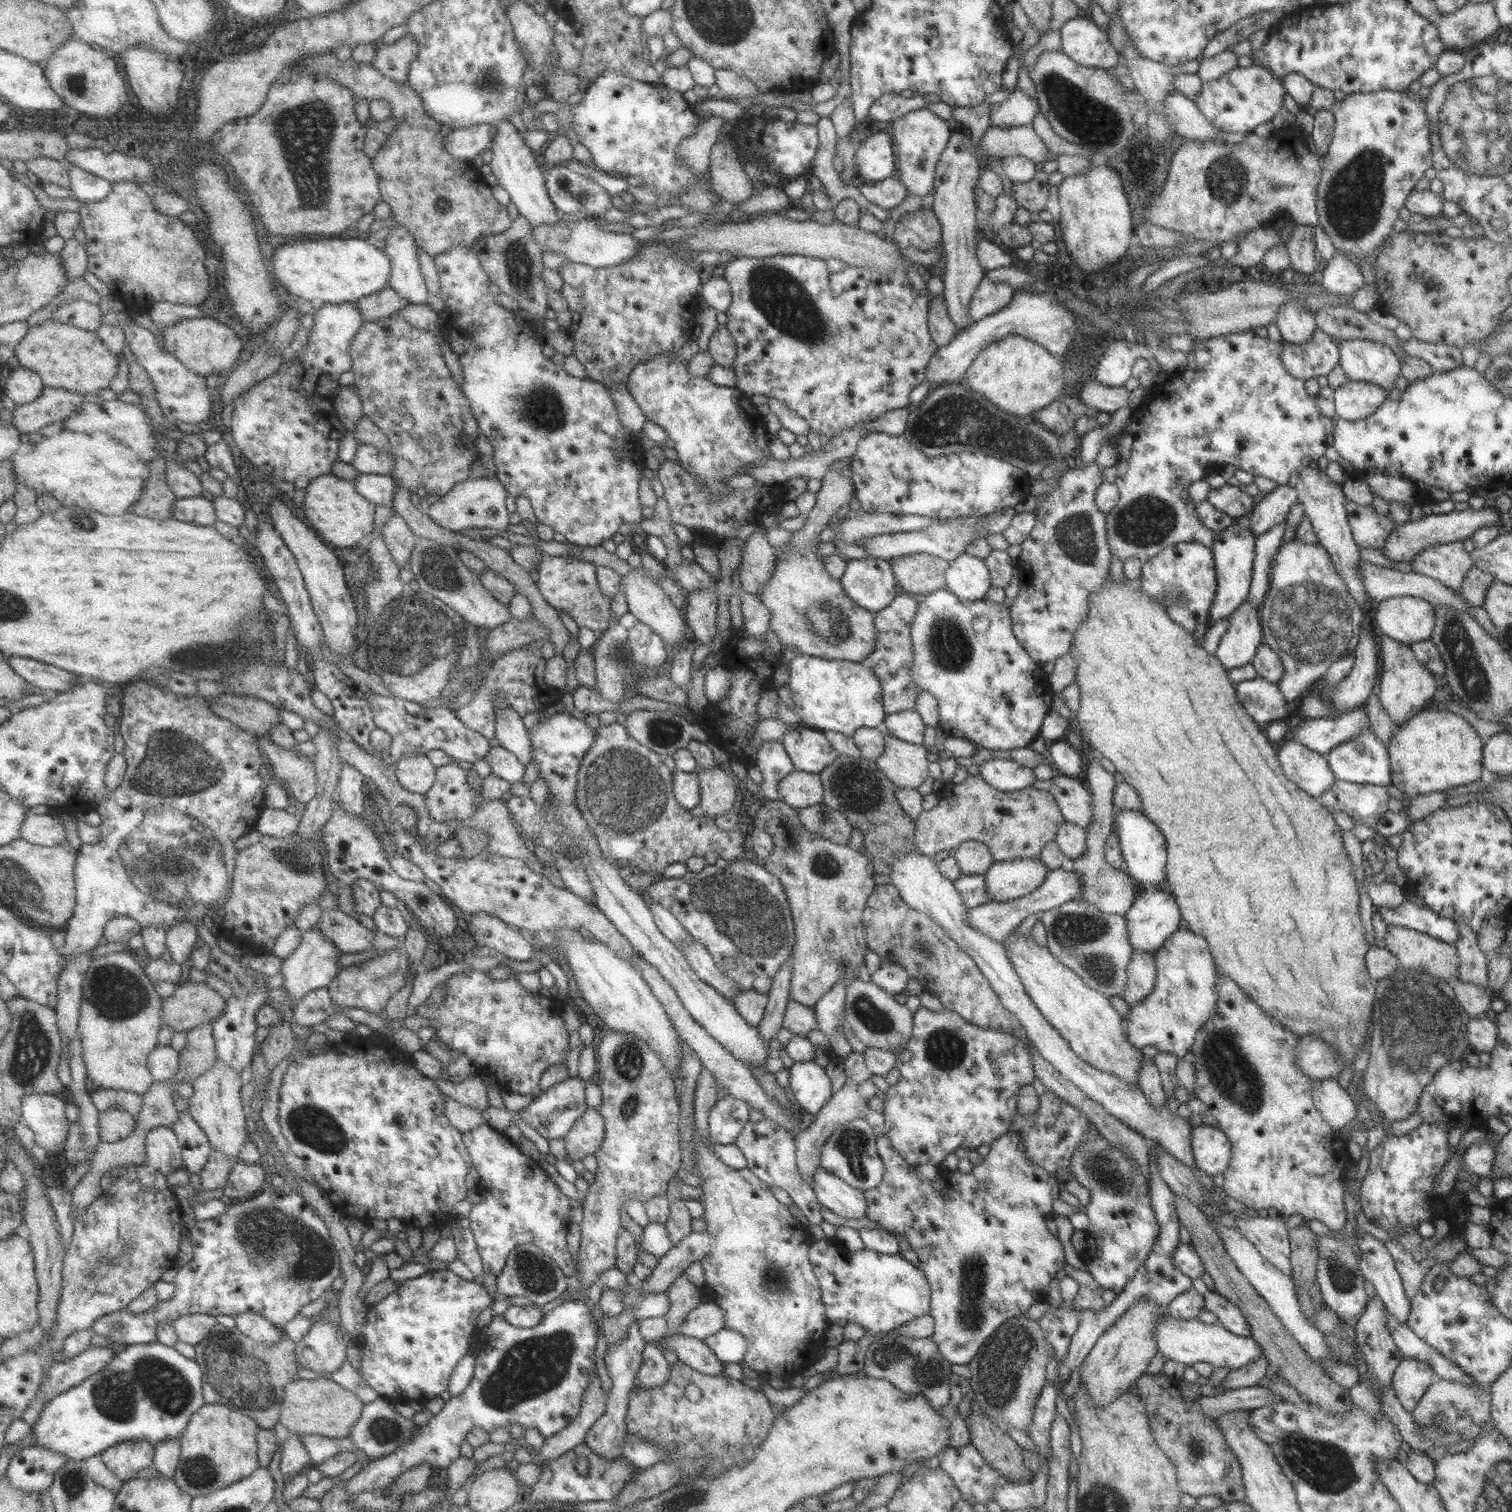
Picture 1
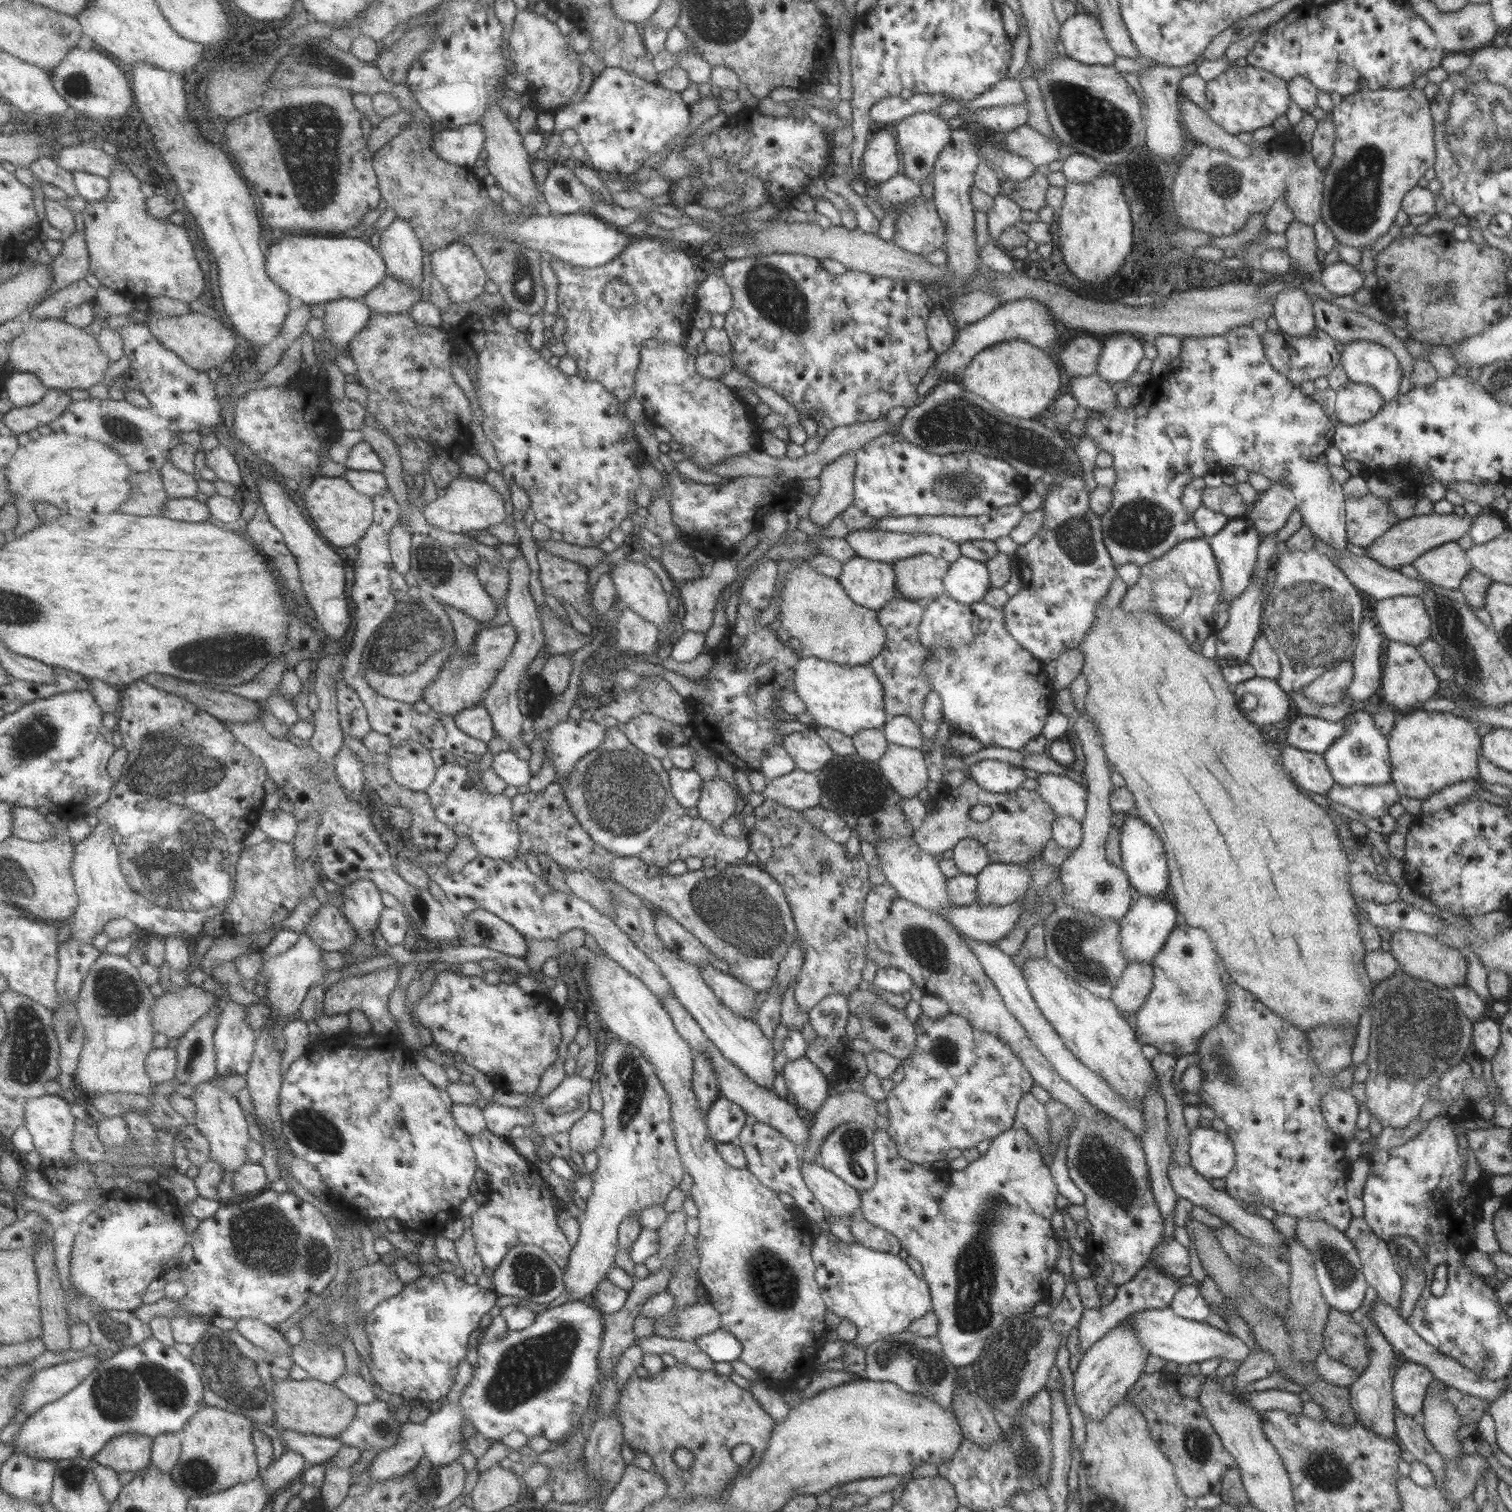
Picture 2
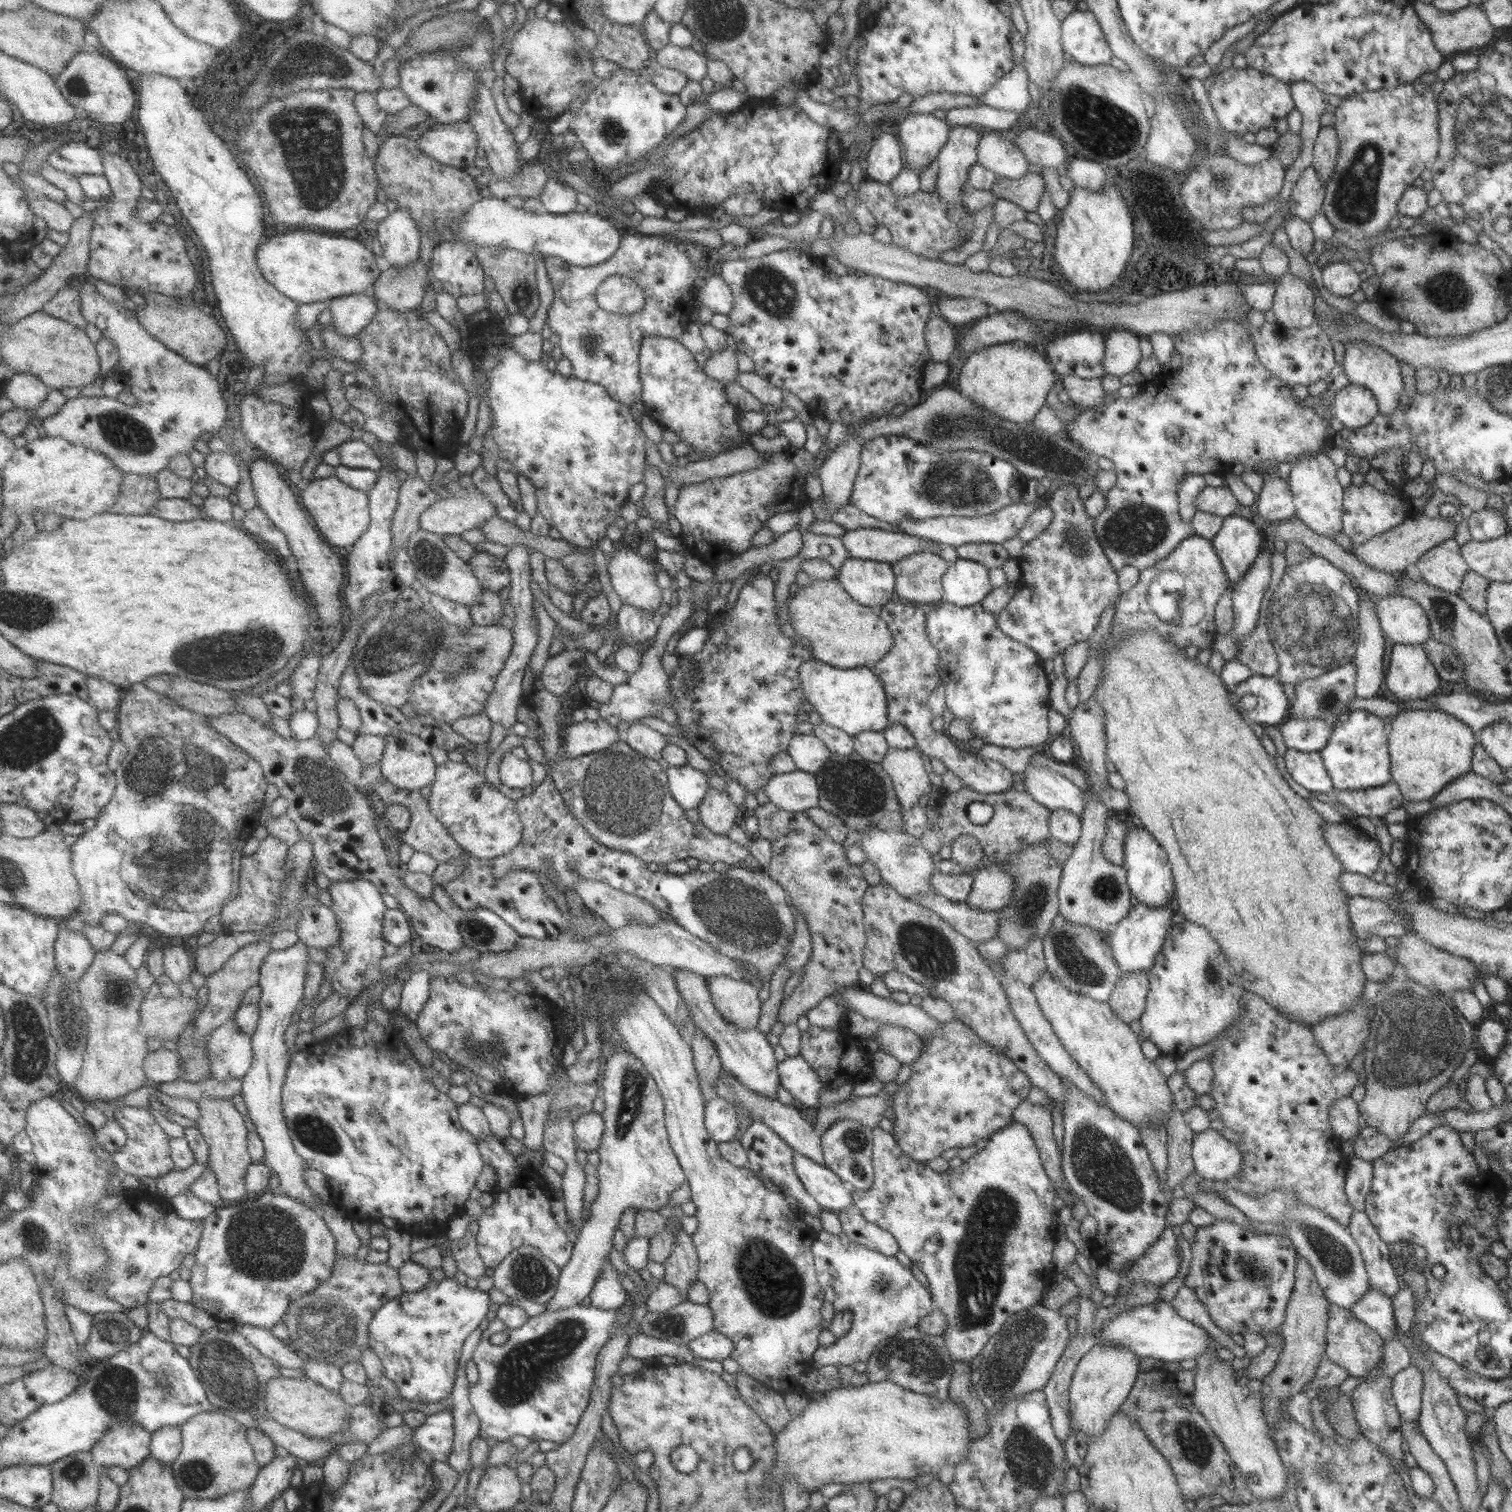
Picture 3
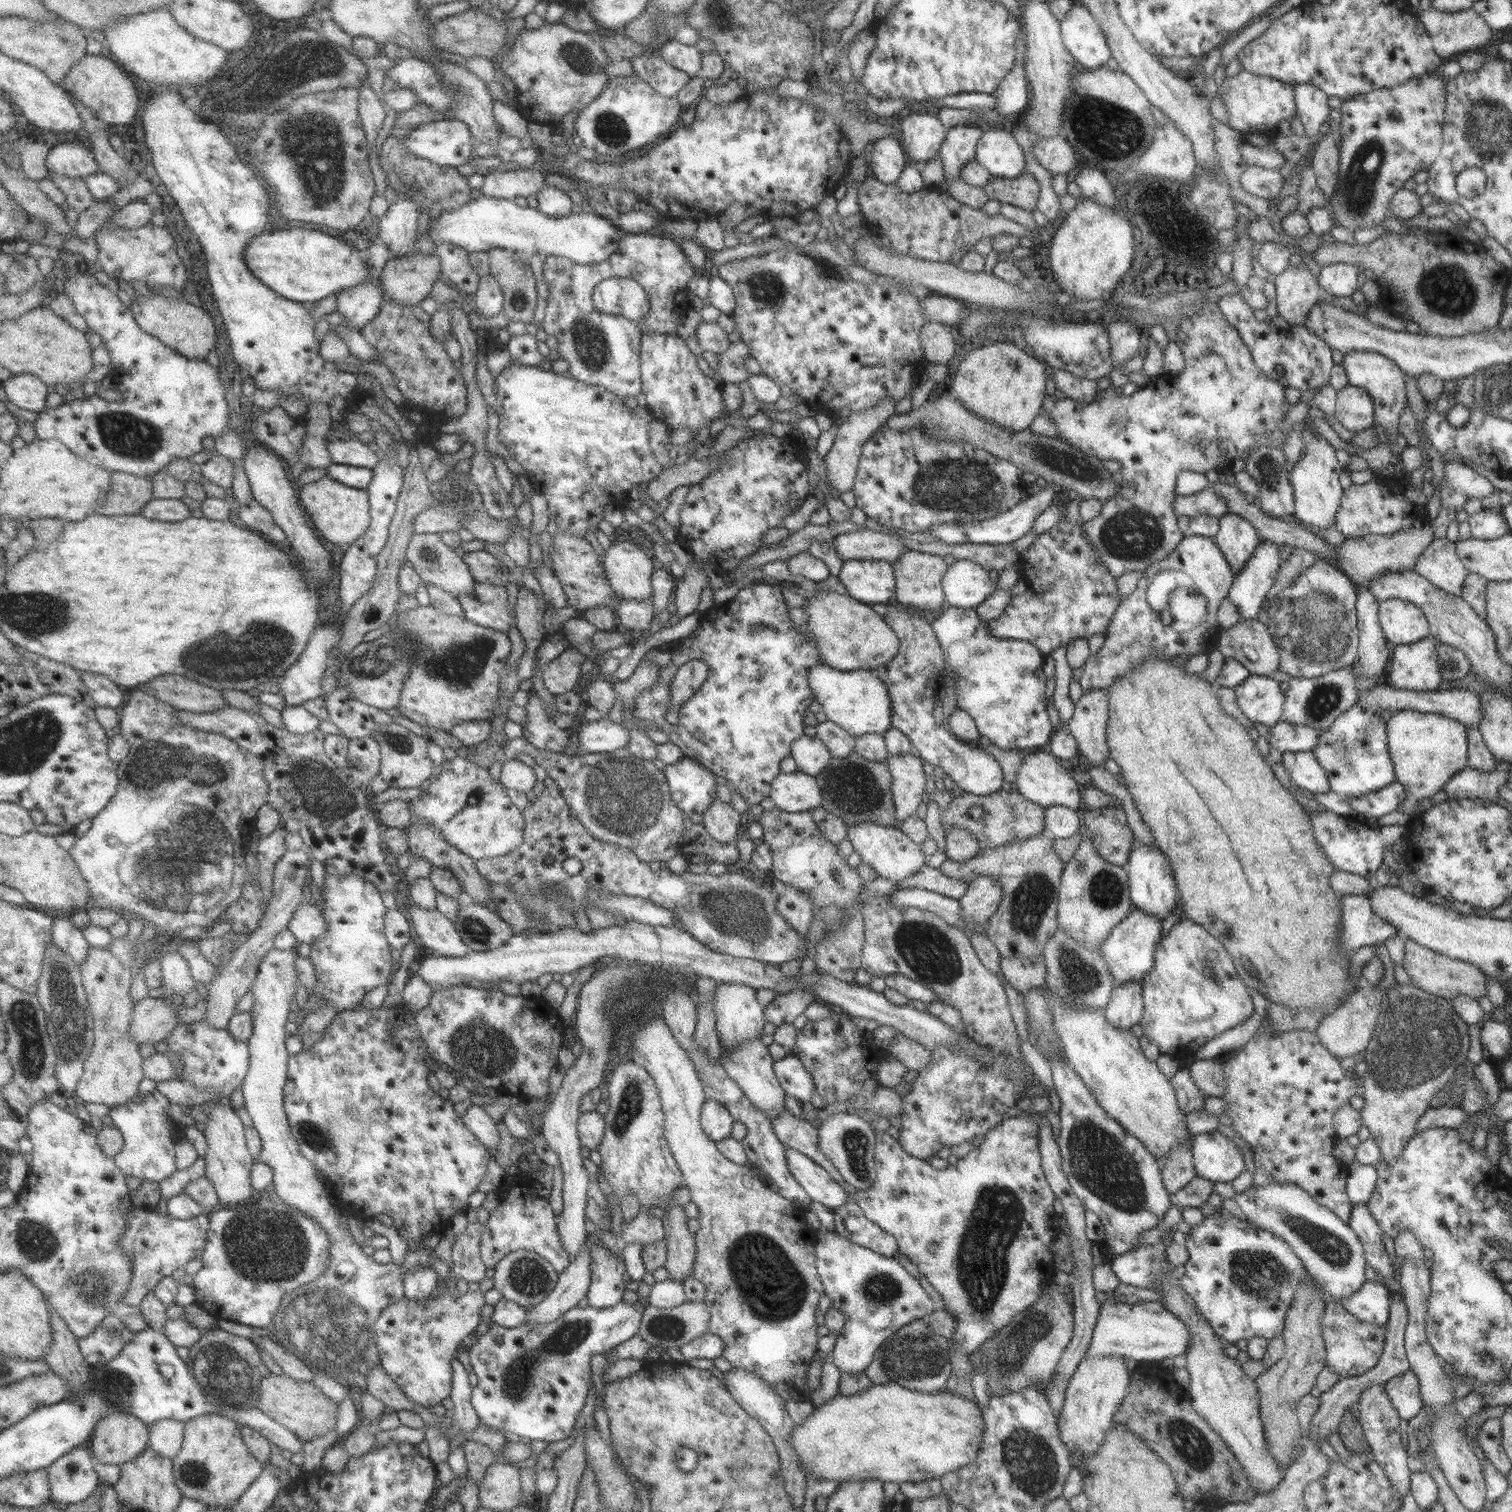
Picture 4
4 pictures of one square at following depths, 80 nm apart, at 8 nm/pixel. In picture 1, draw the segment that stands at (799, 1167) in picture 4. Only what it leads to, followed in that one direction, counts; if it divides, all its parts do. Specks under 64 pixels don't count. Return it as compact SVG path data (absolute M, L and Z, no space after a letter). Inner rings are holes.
M817 1167L812 1174L810 1187L817 1202L837 1216L845 1218L862 1218L866 1202L862 1190L849 1186L824 1168Z

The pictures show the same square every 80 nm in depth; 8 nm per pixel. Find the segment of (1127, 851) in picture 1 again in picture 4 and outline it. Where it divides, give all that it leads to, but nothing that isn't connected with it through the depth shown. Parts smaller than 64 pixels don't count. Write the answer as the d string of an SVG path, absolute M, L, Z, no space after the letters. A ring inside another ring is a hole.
M1134 842L1131 848L1128 861L1122 866L1128 874L1130 902L1145 915L1163 920L1171 915L1172 910L1176 907L1175 900L1177 900L1177 887L1169 861L1157 846L1145 847L1139 842Z

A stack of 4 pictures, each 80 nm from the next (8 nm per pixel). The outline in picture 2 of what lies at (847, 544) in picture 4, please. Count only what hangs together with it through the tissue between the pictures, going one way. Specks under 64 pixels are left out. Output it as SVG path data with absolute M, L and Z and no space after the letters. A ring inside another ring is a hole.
M859 529L854 531L849 530L844 539L851 547L851 550L853 550L855 557L859 556L867 560L889 564L903 558L923 553L936 556L951 564L957 560L959 555L958 545L938 534L903 534L875 529Z

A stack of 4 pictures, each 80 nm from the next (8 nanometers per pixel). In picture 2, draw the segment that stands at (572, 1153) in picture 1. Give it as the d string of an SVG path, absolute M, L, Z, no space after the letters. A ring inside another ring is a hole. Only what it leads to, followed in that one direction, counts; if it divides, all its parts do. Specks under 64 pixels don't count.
M589 1109L567 1130L570 1149L580 1154L594 1151L601 1140L603 1127L600 1112Z

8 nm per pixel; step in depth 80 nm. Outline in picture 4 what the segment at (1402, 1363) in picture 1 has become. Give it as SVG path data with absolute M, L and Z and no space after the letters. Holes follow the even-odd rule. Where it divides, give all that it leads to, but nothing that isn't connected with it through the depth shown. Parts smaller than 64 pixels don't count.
M1411 1370L1405 1374L1388 1379L1383 1384L1384 1393L1392 1402L1393 1408L1403 1419L1403 1422L1413 1418L1422 1407L1418 1379Z

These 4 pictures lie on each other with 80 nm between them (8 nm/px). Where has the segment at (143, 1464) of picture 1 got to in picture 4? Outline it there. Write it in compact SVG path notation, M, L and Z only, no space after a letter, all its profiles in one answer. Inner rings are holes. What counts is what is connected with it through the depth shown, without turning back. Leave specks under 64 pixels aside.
M131 1412L106 1414L96 1424L89 1447L95 1461L124 1465L150 1448L149 1426Z

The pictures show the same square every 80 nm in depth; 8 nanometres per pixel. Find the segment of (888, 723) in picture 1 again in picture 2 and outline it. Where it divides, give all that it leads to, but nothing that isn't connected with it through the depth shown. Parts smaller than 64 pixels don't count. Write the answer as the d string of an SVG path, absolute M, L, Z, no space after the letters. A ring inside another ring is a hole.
M908 716L886 719L881 729L888 743L913 749L919 749L922 745L923 735L919 731L919 724Z

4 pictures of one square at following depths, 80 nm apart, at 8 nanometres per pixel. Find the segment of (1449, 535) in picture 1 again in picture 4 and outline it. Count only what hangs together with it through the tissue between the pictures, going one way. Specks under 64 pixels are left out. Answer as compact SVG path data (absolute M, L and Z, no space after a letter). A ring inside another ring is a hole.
M1425 519L1427 523L1420 523L1415 521L1413 527L1400 530L1399 532L1393 532L1389 534L1371 534L1365 535L1359 538L1345 538L1339 545L1334 546L1332 550L1335 551L1337 558L1333 560L1333 563L1329 561L1335 568L1347 575L1347 578L1353 582L1356 586L1366 585L1371 579L1376 576L1382 575L1387 571L1396 571L1399 569L1413 569L1415 567L1419 554L1425 550L1425 547L1434 538L1432 530L1430 529L1430 523L1428 519Z

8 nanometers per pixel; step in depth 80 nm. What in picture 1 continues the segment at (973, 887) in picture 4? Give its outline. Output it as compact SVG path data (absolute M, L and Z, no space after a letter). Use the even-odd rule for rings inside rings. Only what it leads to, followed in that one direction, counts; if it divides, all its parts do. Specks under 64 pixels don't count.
M1015 858L993 861L982 877L989 899L1006 902L1036 890L1047 871L1039 858Z

